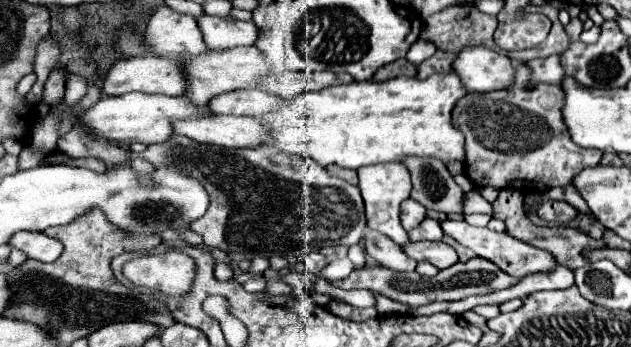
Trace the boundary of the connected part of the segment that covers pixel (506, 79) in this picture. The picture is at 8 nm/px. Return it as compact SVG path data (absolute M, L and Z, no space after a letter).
M466 45L456 53L452 63L468 91L488 93L494 89L508 89L512 85L514 67L506 55L500 55L484 45Z

